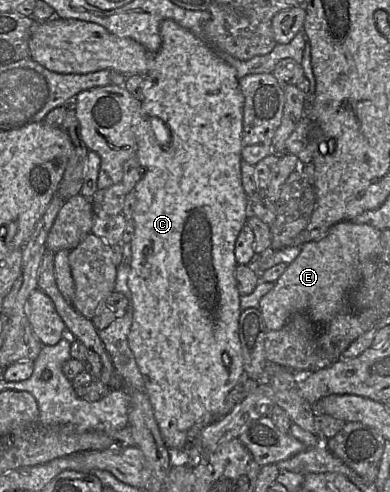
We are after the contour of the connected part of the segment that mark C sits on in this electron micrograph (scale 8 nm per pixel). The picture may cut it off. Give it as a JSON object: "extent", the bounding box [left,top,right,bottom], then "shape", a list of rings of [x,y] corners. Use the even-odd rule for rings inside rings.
{"extent":[128,19,254,450],"shape":[[[165,19],[160,24],[160,35],[162,38],[162,45],[159,51],[157,51],[153,57],[152,57],[152,69],[148,71],[148,73],[144,76],[144,93],[143,93],[143,100],[141,101],[141,111],[138,115],[138,117],[135,118],[133,121],[133,130],[136,137],[136,143],[137,143],[137,151],[136,155],[138,156],[139,162],[141,164],[141,167],[143,169],[143,175],[141,179],[138,181],[138,183],[135,186],[135,193],[136,193],[136,206],[134,211],[134,221],[135,221],[135,233],[133,236],[133,239],[131,241],[132,246],[132,263],[131,263],[131,272],[129,274],[128,278],[128,286],[130,288],[131,294],[132,294],[132,301],[133,301],[133,319],[132,319],[132,325],[130,328],[130,332],[128,335],[128,344],[131,349],[131,351],[134,354],[137,366],[142,374],[145,388],[146,388],[146,394],[148,395],[148,398],[150,400],[150,403],[153,407],[154,416],[158,423],[160,432],[162,434],[163,440],[166,444],[166,446],[170,450],[182,450],[186,443],[187,443],[187,433],[188,430],[198,421],[202,421],[202,418],[206,415],[217,415],[218,411],[221,410],[221,407],[223,406],[225,402],[225,398],[227,394],[234,388],[234,386],[238,383],[238,381],[243,377],[244,375],[244,367],[243,367],[243,356],[242,356],[242,348],[239,338],[239,318],[241,315],[241,306],[240,306],[240,293],[237,289],[237,281],[235,277],[235,271],[236,267],[238,265],[238,262],[236,260],[235,256],[235,244],[237,241],[237,238],[243,228],[243,226],[247,223],[247,219],[254,215],[251,213],[251,209],[249,207],[249,198],[243,188],[242,184],[242,172],[241,172],[241,163],[242,163],[242,130],[243,130],[243,115],[244,115],[244,105],[245,105],[245,98],[241,91],[240,84],[239,84],[239,78],[237,77],[237,71],[236,69],[222,60],[220,57],[218,57],[214,50],[203,40],[196,37],[191,31],[188,29],[180,26],[178,23],[176,23],[172,19]],[[152,117],[158,117],[163,122],[165,122],[170,130],[172,139],[168,145],[160,144],[156,138],[156,135],[154,133],[154,130],[151,125],[151,118]]]}

